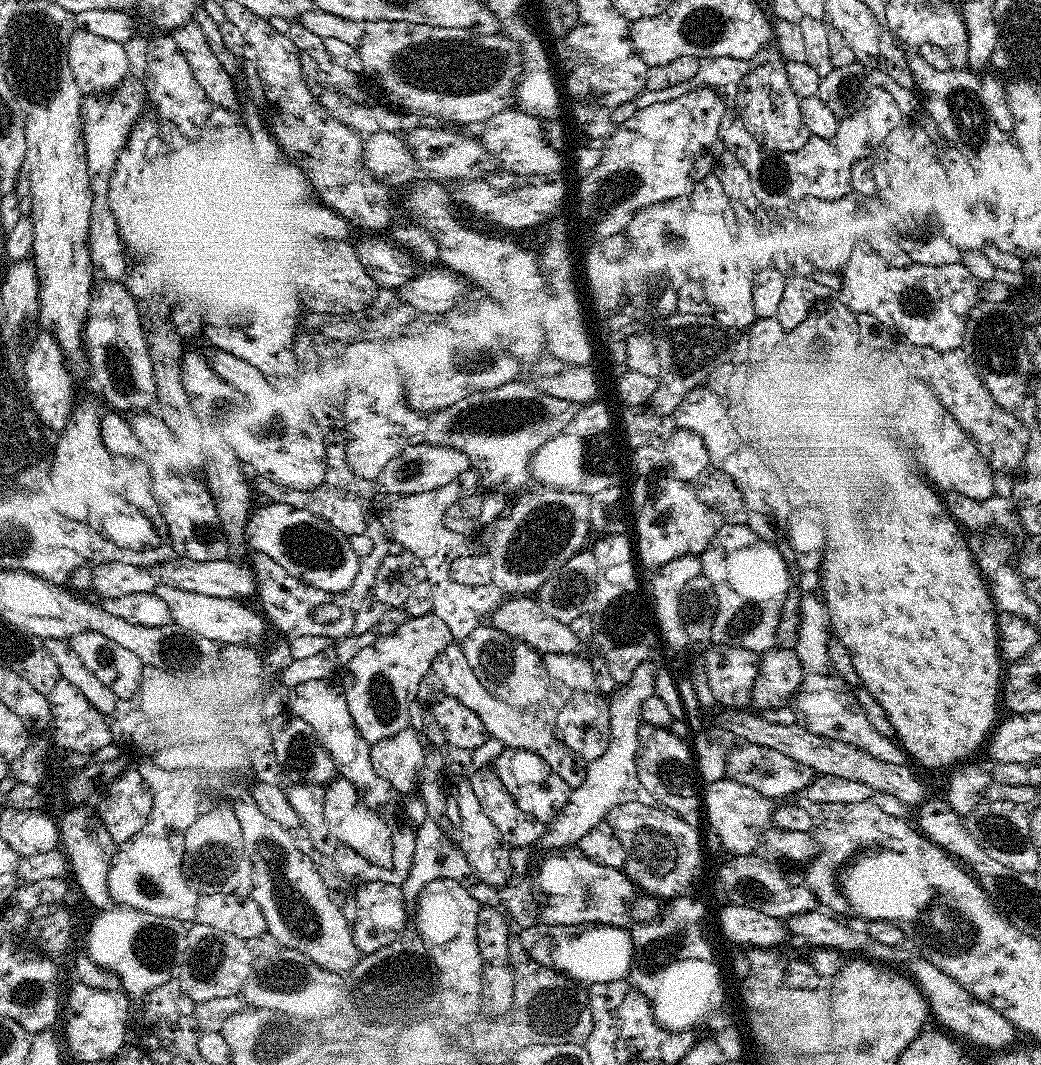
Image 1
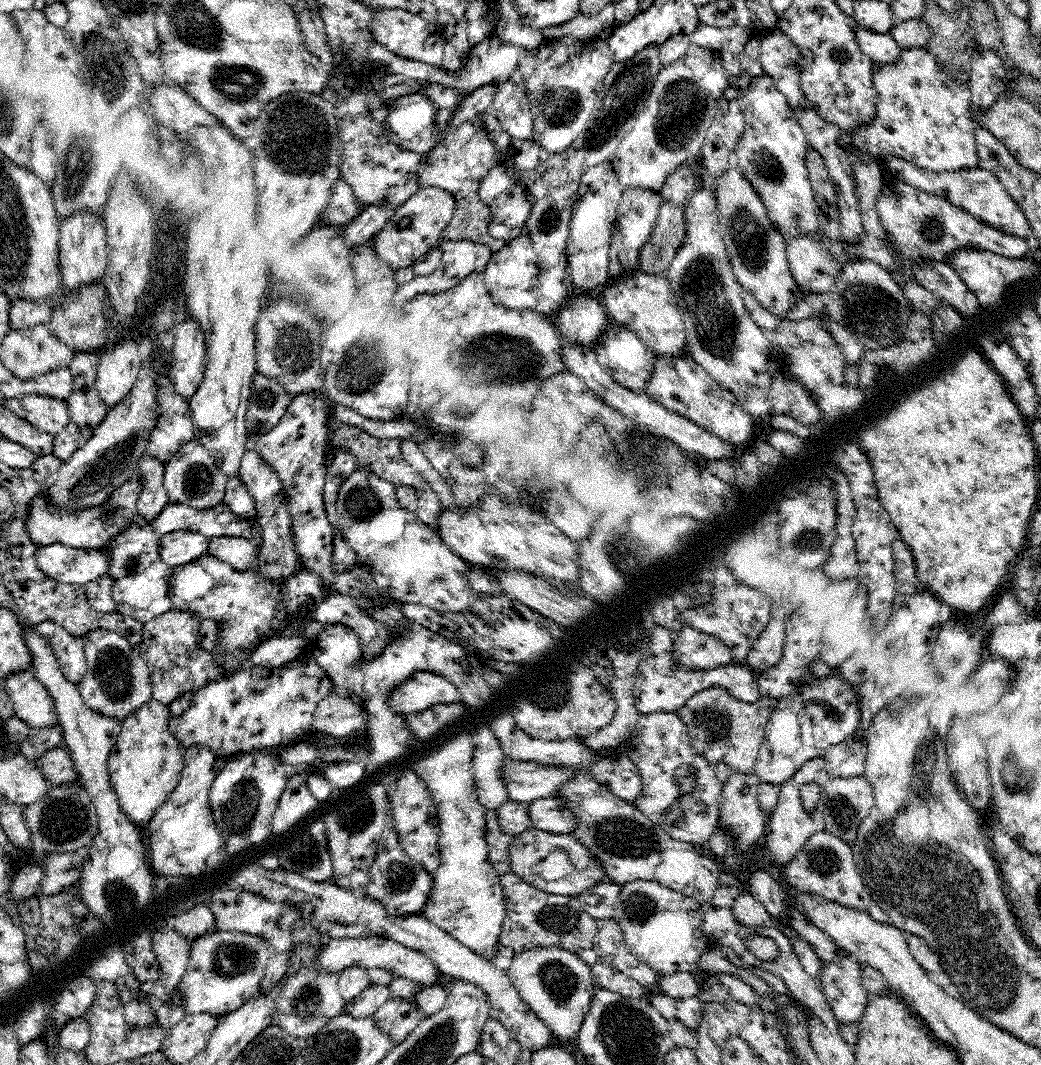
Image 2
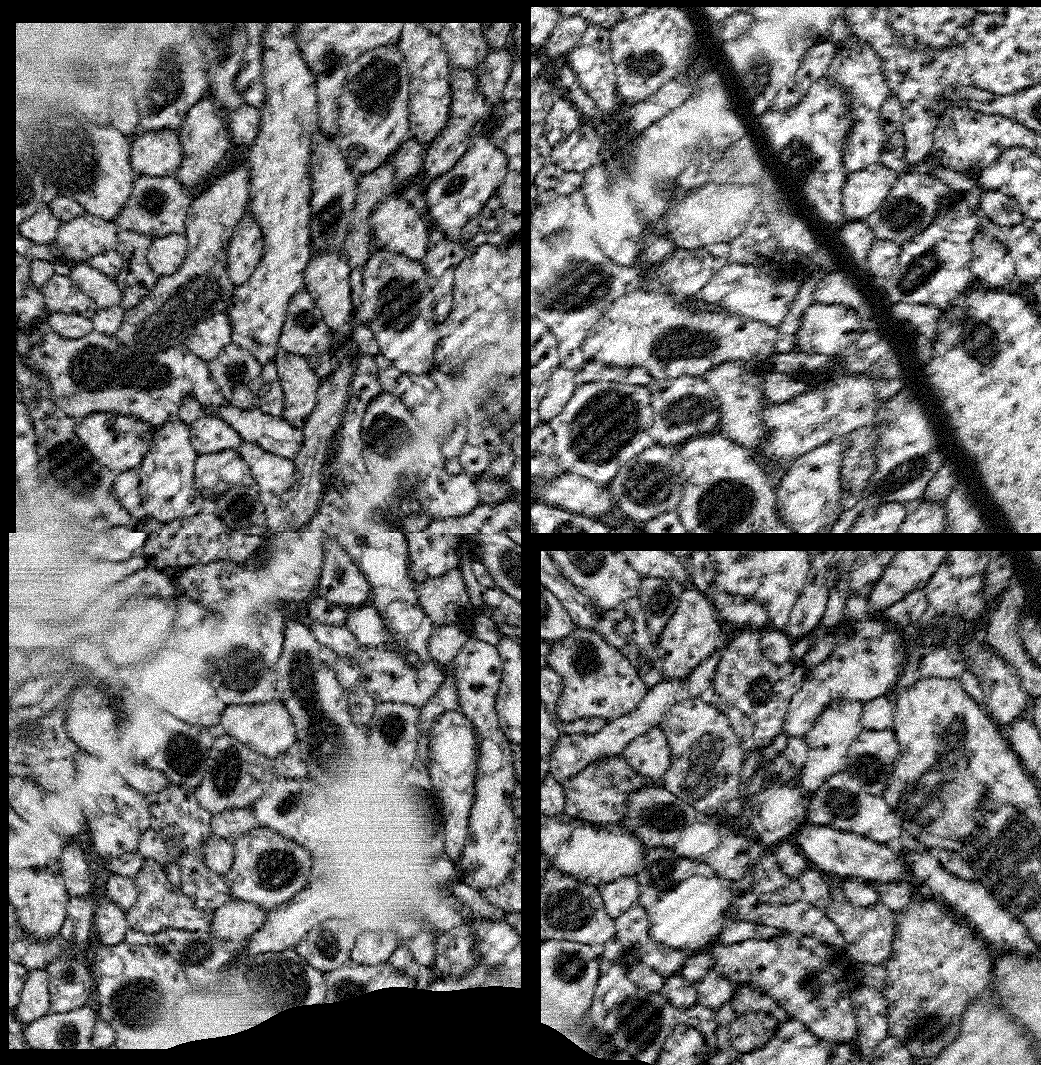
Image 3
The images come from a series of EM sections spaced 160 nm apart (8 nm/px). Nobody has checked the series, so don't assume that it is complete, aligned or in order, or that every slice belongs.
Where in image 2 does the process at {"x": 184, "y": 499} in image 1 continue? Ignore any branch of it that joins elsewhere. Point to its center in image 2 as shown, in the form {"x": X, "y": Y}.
{"x": 264, "y": 484}

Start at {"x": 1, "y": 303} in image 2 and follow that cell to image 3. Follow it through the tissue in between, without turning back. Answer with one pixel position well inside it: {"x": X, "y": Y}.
{"x": 42, "y": 229}

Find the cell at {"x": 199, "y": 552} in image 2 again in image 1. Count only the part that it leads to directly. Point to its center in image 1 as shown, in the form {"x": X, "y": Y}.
{"x": 117, "y": 579}

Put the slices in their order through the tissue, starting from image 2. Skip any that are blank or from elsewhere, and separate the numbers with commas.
2, 3, 1

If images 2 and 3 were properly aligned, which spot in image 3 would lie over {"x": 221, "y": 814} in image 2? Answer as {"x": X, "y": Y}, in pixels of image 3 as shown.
{"x": 221, "y": 662}

